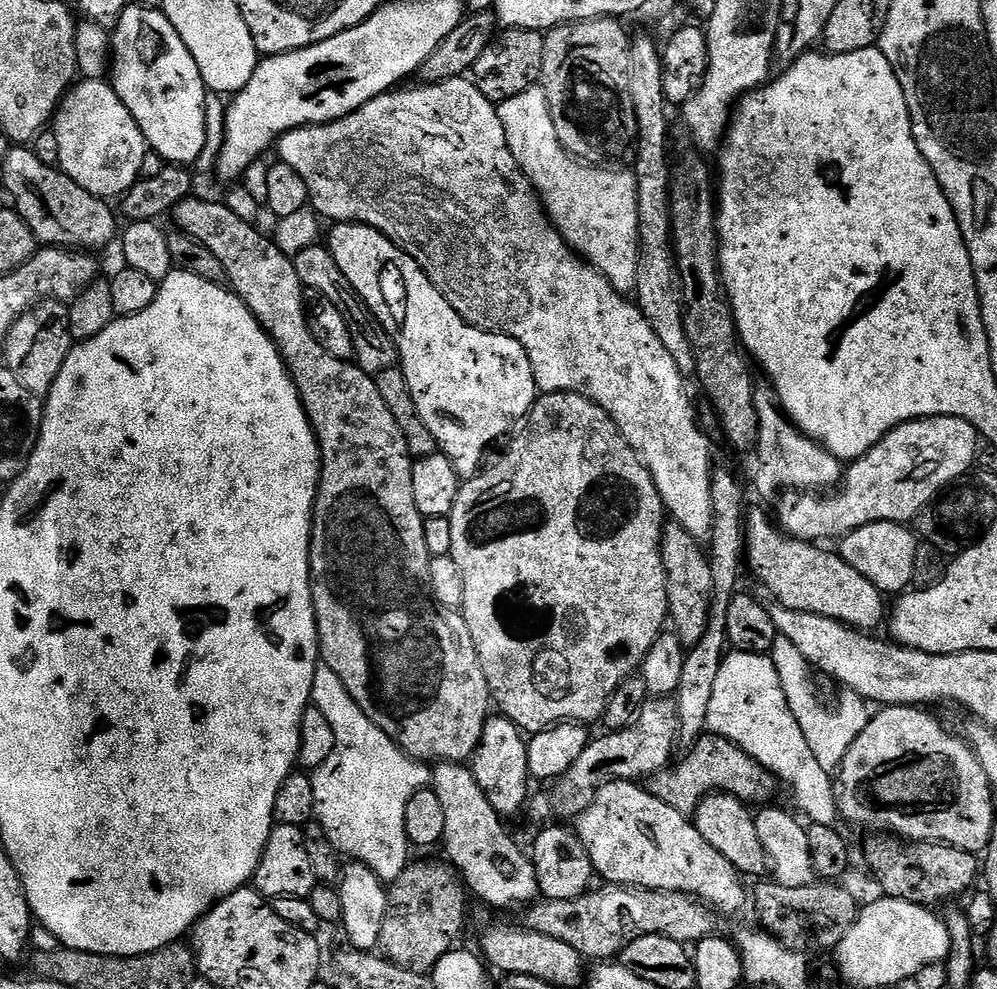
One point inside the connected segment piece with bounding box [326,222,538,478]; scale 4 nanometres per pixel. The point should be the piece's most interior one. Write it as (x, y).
(470, 386)

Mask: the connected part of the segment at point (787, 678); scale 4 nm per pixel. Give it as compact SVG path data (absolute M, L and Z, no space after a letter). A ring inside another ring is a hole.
M777 633L774 646L768 654L774 666L777 667L781 679L783 693L790 705L790 712L798 721L798 726L806 737L806 742L814 753L814 758L821 763L822 770L828 775L835 775L844 763L844 756L849 752L858 736L864 732L872 717L869 703L856 690L845 689L846 700L841 704L836 714L824 708L818 698L818 688L814 678L815 671L808 659L802 654L798 646L790 638Z

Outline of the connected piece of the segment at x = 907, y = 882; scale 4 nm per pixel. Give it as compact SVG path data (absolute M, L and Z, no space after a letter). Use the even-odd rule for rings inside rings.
M876 834L873 837L864 848L864 856L884 896L937 906L943 900L952 900L963 892L971 893L981 879L981 861L973 853L963 852L961 848L935 842L909 842L895 834Z

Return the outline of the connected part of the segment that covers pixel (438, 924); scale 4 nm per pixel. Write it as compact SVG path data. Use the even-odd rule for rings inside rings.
M409 863L401 876L391 881L388 891L388 914L382 922L379 951L406 970L431 973L437 962L457 947L456 939L464 928L469 893L459 872L451 863Z

